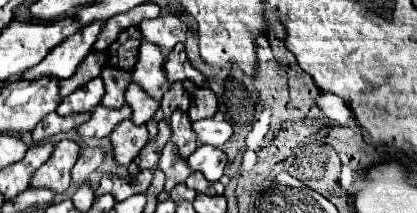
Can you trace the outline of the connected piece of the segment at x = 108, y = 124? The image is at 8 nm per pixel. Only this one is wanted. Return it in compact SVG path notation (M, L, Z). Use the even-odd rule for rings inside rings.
M125 104L123 108L117 110L109 110L105 106L97 106L91 114L91 120L79 126L79 134L81 136L97 136L97 138L105 138L113 132L113 128L123 122L125 118L131 118L131 108Z

